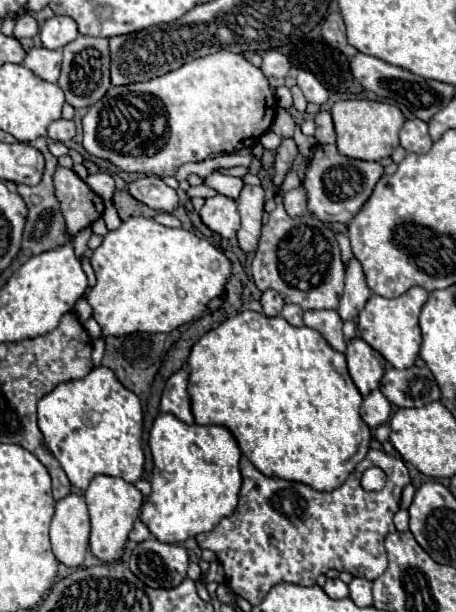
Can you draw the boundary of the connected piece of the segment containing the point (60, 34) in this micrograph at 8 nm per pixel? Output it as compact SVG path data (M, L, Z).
M53 16L49 18L43 28L41 28L41 44L49 50L61 50L65 48L71 40L75 40L79 36L77 24L73 22L73 18L65 18L65 16Z

